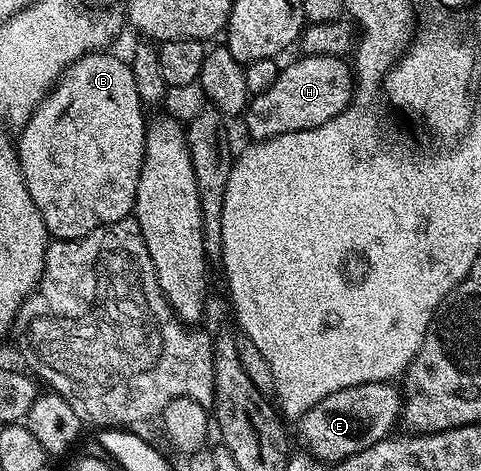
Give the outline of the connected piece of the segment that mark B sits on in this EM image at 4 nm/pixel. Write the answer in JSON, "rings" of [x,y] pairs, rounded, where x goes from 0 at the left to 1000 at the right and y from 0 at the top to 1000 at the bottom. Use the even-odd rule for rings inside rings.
{"rings":[[[220,104],[189,108],[168,117],[148,142],[139,142],[121,166],[112,187],[98,202],[96,210],[67,240],[62,255],[42,274],[46,289],[33,295],[33,327],[37,348],[50,376],[50,393],[58,393],[58,410],[83,444],[83,461],[91,461],[96,493],[112,507],[164,507],[216,478],[233,478],[241,469],[264,463],[279,446],[283,427],[283,401],[291,393],[291,359],[299,342],[299,316],[304,314],[304,272],[308,268],[306,246],[295,246],[299,221],[291,210],[291,200],[283,193],[283,176],[277,172],[277,155],[268,132],[245,117],[227,117],[231,110]]]}

